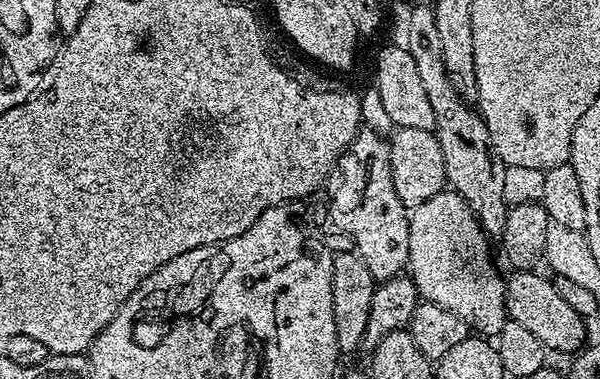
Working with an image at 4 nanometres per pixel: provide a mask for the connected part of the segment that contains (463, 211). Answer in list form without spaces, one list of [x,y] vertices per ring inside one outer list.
[[[443,191],[425,206],[416,209],[410,217],[410,253],[408,273],[417,294],[428,303],[458,316],[475,334],[498,337],[505,331],[509,313],[507,308],[507,282],[498,273],[491,257],[490,243],[476,215],[459,194]]]

